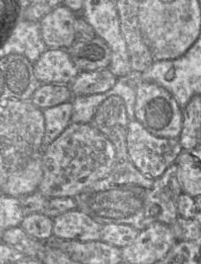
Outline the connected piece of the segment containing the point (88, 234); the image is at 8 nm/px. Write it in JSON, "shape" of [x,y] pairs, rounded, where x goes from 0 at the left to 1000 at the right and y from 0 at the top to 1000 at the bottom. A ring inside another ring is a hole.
{"shape":[[[378,788],[264,826],[264,902],[403,917],[488,913],[502,902],[507,856]]]}

